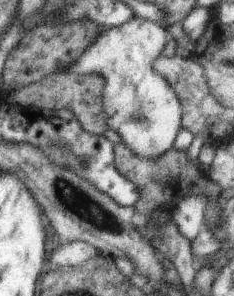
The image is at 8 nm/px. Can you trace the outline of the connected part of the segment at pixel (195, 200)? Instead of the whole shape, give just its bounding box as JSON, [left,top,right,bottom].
[172,194,209,241]

